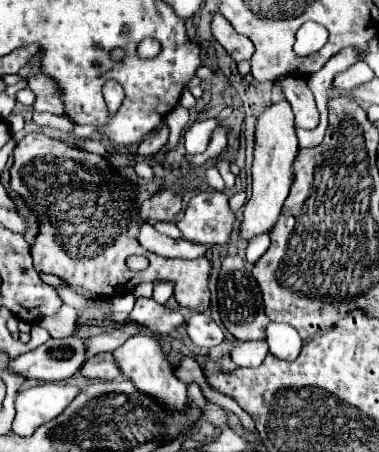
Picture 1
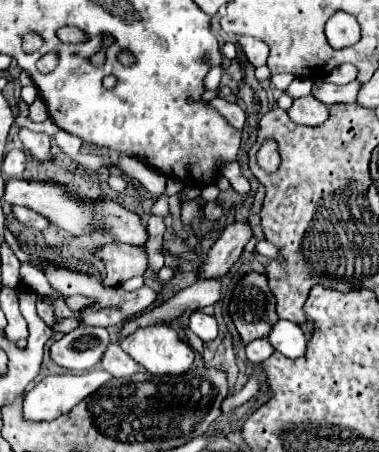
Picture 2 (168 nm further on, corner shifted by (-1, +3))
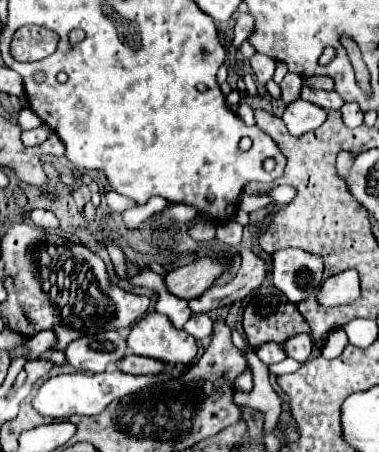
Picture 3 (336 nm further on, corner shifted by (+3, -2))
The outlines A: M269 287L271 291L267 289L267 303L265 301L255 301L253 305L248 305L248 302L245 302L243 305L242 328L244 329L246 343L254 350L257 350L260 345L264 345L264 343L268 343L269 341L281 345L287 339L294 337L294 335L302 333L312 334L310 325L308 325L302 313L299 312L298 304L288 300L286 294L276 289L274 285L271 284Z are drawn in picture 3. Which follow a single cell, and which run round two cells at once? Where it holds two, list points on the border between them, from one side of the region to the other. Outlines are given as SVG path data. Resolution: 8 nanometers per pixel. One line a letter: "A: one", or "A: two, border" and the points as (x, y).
A: one

